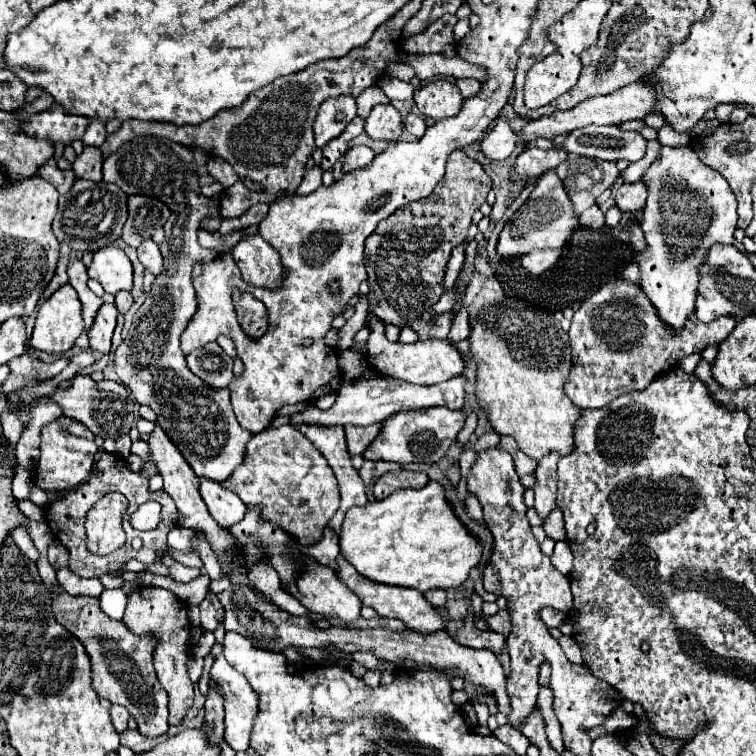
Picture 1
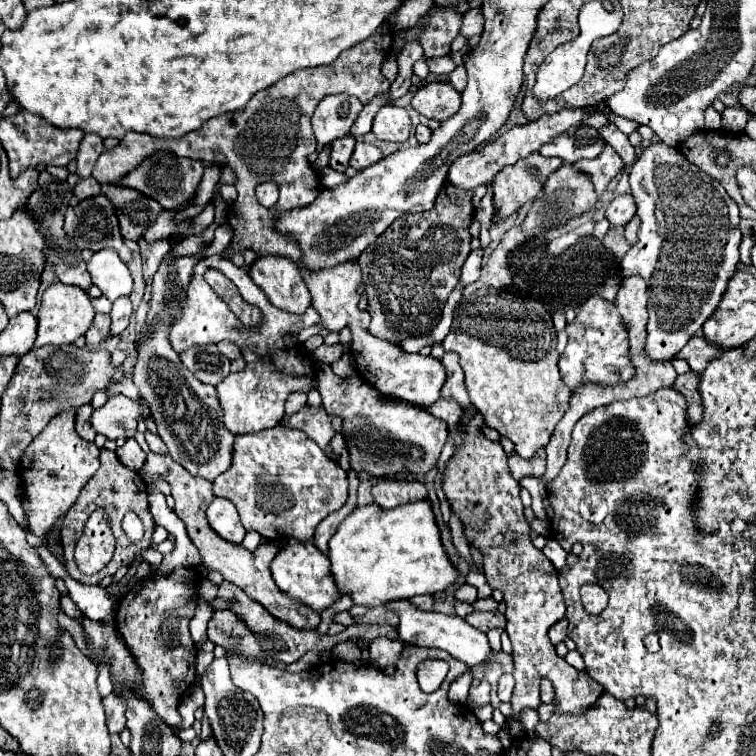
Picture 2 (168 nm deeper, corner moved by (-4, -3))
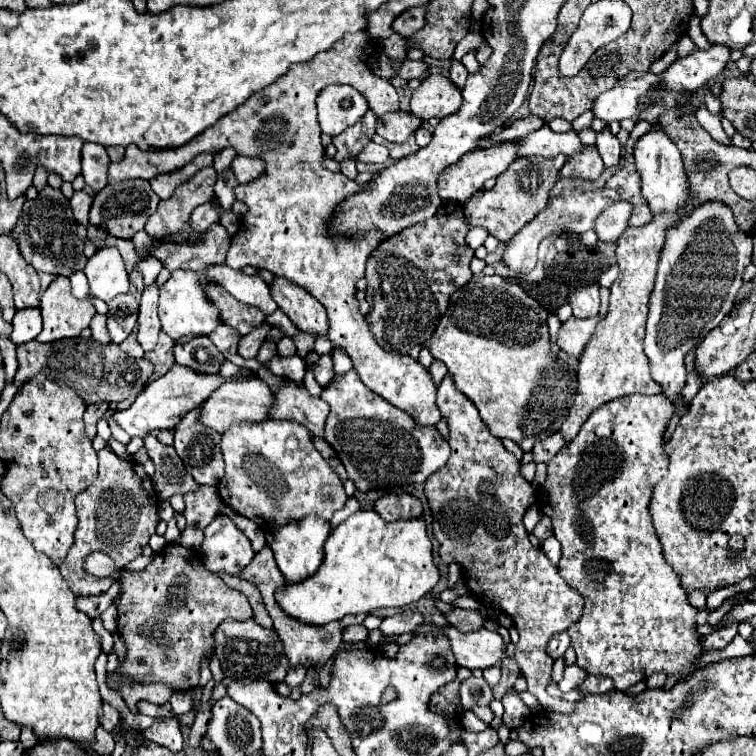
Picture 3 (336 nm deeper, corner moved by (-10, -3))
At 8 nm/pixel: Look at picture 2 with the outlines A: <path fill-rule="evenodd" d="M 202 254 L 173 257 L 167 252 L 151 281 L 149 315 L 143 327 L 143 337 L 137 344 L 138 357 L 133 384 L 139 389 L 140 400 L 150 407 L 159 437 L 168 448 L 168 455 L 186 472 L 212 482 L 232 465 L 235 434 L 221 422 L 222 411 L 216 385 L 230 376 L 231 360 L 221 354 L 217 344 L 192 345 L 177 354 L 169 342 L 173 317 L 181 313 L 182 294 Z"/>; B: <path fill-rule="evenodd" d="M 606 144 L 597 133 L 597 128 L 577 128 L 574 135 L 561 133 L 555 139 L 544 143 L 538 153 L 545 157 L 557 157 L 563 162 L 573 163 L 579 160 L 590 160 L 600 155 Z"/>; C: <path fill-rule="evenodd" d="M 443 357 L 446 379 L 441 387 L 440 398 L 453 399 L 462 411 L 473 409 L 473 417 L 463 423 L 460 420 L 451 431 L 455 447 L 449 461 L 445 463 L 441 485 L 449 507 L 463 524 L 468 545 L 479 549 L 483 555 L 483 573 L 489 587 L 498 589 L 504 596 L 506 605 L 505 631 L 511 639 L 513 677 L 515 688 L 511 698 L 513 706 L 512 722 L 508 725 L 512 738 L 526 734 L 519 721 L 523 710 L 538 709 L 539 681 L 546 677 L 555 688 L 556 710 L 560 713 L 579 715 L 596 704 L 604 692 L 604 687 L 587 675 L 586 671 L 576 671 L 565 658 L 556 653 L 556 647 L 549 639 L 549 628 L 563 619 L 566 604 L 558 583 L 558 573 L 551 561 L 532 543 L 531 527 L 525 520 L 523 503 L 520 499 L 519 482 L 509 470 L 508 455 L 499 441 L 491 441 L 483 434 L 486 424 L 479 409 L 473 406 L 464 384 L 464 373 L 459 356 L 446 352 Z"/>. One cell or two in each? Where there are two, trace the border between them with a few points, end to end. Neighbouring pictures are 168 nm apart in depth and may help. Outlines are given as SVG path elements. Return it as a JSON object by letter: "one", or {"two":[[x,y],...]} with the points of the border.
{"A":{"two":[[178,354],[180,361],[197,378],[202,382],[215,386]]},"B":"one","C":"one"}

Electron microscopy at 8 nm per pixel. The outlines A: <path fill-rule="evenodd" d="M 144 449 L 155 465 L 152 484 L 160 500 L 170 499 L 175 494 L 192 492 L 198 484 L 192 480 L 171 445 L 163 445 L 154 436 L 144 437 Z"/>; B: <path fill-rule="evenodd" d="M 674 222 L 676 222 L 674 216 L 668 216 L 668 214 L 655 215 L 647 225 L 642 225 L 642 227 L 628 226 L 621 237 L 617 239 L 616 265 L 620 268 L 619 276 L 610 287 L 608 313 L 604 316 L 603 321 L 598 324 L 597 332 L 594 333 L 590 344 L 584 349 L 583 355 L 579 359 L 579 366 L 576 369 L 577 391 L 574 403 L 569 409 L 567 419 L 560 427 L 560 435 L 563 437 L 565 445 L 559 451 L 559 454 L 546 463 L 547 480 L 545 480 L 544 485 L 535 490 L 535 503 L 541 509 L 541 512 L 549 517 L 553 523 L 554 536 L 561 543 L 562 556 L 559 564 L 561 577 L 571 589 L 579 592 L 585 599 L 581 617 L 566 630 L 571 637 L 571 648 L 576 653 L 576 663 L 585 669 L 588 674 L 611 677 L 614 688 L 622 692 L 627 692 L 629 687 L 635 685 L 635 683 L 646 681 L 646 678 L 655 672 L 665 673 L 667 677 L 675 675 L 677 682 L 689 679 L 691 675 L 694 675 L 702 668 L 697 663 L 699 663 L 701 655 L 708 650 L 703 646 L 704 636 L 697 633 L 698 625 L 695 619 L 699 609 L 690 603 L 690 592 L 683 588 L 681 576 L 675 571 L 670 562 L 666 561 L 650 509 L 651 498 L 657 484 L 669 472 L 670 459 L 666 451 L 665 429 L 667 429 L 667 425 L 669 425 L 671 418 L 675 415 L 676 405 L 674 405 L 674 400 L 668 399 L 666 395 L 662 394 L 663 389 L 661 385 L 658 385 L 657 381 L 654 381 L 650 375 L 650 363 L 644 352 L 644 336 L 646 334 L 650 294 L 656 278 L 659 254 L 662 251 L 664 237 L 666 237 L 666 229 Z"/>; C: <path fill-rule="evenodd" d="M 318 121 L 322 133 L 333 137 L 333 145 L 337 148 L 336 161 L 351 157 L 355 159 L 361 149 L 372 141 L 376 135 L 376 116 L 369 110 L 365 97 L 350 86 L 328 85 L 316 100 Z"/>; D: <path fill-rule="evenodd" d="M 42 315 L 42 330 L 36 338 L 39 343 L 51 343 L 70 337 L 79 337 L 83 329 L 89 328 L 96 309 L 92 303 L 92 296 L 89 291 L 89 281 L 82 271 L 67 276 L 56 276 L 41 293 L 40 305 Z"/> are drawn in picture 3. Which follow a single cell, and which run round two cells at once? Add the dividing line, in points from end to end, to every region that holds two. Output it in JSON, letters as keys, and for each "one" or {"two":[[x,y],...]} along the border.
{"A":"one","B":{"two":[[661,394],[633,393],[604,402],[588,416],[580,426],[578,433],[565,444]]},"C":{"two":[[368,109],[356,122],[347,126],[333,137]]},"D":{"two":[[70,277],[72,294],[79,299],[91,300]]}}

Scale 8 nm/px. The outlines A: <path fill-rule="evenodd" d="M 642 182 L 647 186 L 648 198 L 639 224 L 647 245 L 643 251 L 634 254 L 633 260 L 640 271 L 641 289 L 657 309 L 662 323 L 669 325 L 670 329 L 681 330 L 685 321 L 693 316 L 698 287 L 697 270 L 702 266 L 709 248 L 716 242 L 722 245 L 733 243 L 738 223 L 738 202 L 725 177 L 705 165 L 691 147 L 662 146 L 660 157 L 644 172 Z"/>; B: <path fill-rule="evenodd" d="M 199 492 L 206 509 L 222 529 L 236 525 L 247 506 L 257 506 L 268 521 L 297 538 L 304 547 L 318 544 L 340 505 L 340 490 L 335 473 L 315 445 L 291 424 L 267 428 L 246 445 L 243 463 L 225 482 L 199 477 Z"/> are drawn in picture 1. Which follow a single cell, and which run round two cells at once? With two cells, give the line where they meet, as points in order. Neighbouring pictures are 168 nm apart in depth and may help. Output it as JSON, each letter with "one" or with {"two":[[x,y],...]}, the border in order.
{"A":"one","B":{"two":[[221,484],[230,489],[247,505]]}}

